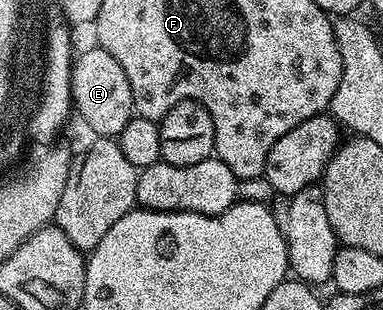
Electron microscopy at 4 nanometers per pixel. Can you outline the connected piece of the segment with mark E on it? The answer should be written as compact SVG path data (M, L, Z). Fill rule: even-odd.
M90 45L81 56L72 60L70 69L70 93L72 110L82 119L97 137L116 137L123 133L123 125L131 121L135 114L131 84L127 82L127 73L123 73L123 65L107 53L107 49Z

